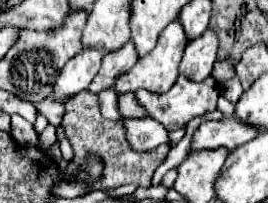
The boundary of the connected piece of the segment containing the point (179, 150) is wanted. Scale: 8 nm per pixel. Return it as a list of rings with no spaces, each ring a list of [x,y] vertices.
[[[216,110],[216,112],[206,114],[206,116],[195,118],[186,125],[186,132],[182,140],[178,144],[174,145],[174,148],[170,150],[170,154],[168,154],[168,158],[166,158],[166,160],[164,160],[164,162],[156,168],[154,178],[152,178],[152,184],[154,184],[154,186],[160,186],[160,184],[162,184],[162,178],[166,176],[166,172],[168,172],[168,170],[172,170],[172,168],[178,168],[178,166],[180,166],[180,162],[187,158],[189,155],[193,133],[202,121],[218,120],[218,118],[222,118],[222,114]]]

